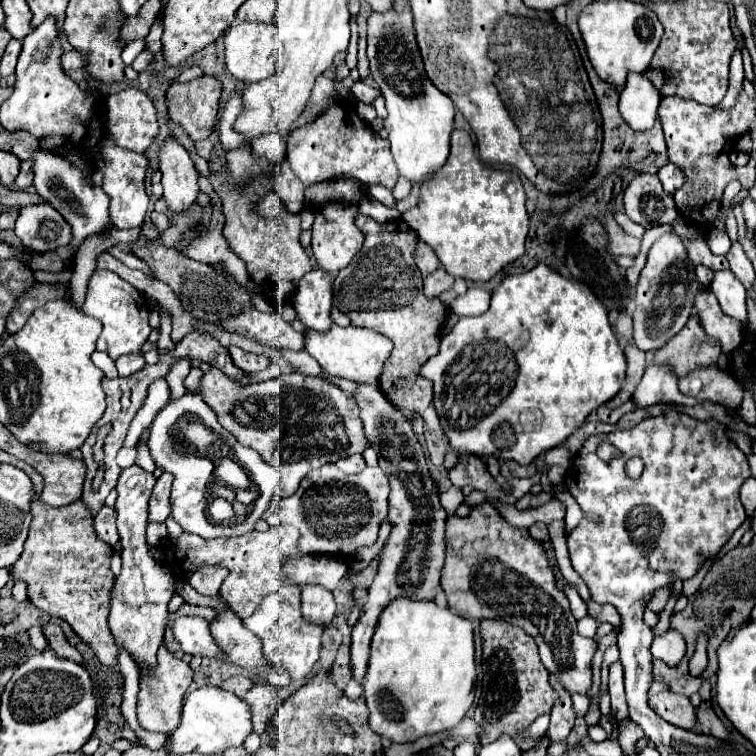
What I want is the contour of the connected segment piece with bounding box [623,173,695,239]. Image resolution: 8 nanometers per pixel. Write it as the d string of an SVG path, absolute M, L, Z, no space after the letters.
M639 173L623 193L623 207L625 213L645 229L671 225L679 237L693 239L693 225L687 225L685 219L679 219L675 201L663 191L657 175Z

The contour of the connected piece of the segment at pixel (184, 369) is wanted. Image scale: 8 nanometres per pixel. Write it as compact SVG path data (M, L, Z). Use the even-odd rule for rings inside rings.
M185 357L185 359L177 359L177 363L171 367L171 371L169 371L169 375L167 375L167 383L169 383L169 387L171 387L171 397L179 397L179 395L183 395L187 389L183 387L183 379L187 377L187 373L189 373L189 359Z

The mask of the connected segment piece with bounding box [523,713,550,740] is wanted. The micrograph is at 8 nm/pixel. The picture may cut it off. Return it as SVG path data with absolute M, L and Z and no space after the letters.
M550 713L540 716L523 732L523 736L532 740L546 734L550 722Z

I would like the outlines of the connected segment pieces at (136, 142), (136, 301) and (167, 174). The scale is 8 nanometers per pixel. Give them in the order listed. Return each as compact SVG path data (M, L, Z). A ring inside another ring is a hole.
M123 89L119 93L113 93L105 101L107 107L107 131L111 133L113 141L121 147L127 147L131 151L147 151L153 139L159 133L159 123L157 123L157 111L151 101L151 97L139 89Z
M95 271L91 275L83 313L91 315L103 323L103 333L99 335L97 349L105 351L111 359L119 359L121 355L141 353L141 349L147 343L147 337L151 333L151 327L147 323L149 307L147 307L145 299L131 283L123 281L119 275L115 275L111 271Z
M169 141L161 147L159 159L159 171L163 173L161 183L165 189L163 199L171 211L183 213L197 201L197 195L201 191L197 185L199 173L195 169L195 163L187 149L175 141Z

